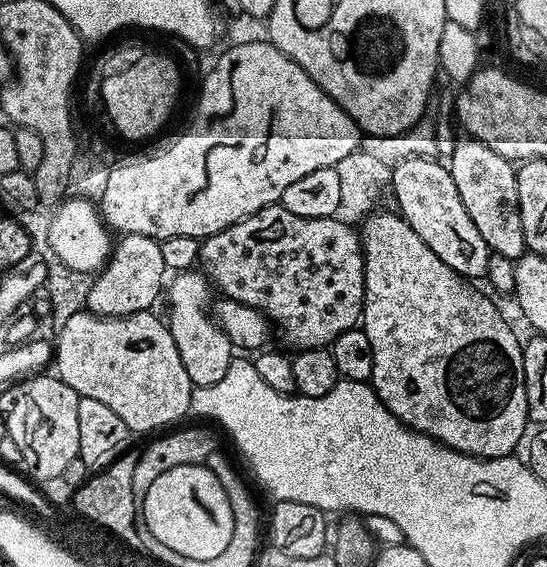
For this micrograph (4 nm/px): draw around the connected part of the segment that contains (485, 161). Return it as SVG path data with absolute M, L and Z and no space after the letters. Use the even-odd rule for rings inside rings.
M463 138L452 148L450 169L458 195L462 198L471 221L478 226L482 239L490 252L497 252L512 261L524 255L524 235L522 234L522 214L518 206L518 182L513 161L494 154L488 146L471 138Z

